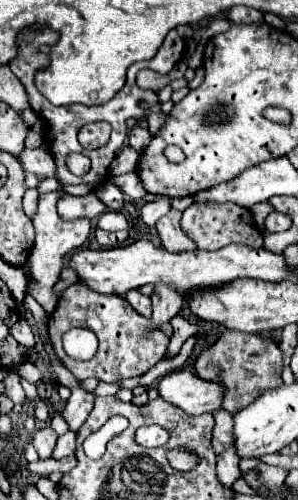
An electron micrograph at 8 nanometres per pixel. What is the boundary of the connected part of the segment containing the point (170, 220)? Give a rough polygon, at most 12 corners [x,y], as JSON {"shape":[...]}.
{"shape":[[170,209],[158,219],[158,237],[168,251],[196,249],[180,229],[182,213]]}

